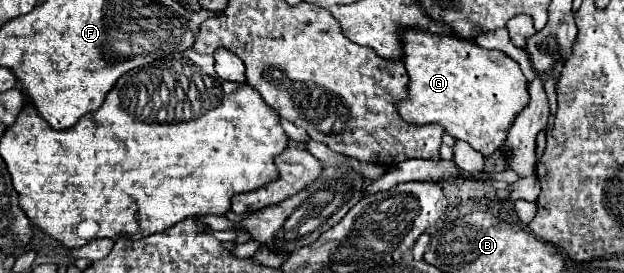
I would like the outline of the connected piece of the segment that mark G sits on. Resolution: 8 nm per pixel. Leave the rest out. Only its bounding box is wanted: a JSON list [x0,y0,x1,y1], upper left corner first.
[395,29,529,155]

